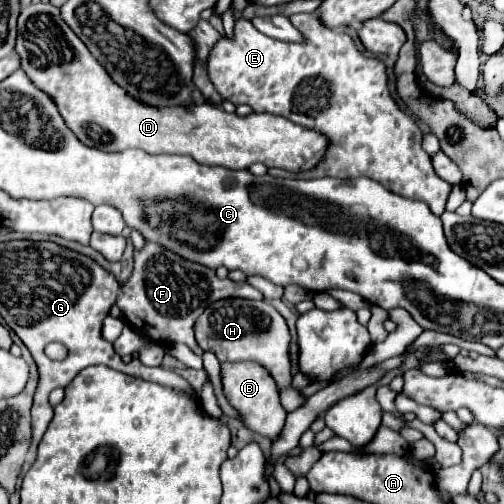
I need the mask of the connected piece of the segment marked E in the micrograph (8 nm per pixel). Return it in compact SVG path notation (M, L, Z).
M300 13L300 15L290 17L290 21L292 21L292 25L294 25L296 29L300 29L300 33L304 33L304 37L306 37L304 43L284 43L284 41L278 41L278 39L272 39L272 37L260 33L256 27L252 27L252 23L246 21L246 19L238 19L238 21L236 21L236 25L234 25L234 35L232 35L232 37L220 37L220 39L218 39L218 43L210 49L210 55L208 55L208 77L210 77L212 85L216 87L216 91L220 93L220 97L232 101L234 105L246 103L246 105L250 105L256 113L272 113L272 115L286 117L286 119L290 119L290 121L296 123L296 125L302 125L302 127L306 127L306 129L314 129L314 131L324 133L324 135L328 137L328 145L330 145L330 147L326 149L324 159L320 159L320 163L318 163L316 167L312 167L312 169L308 169L308 171L302 171L302 173L296 173L296 177L300 177L300 179L314 179L314 177L354 179L354 177L364 175L364 177L370 177L370 179L378 181L380 185L384 185L388 191L392 191L392 193L396 193L396 195L402 195L402 197L408 197L408 199L416 199L416 201L424 201L436 215L442 215L452 185L446 183L446 181L442 181L442 179L434 173L432 163L430 163L430 155L428 155L426 151L422 151L422 149L418 149L418 147L416 147L416 149L412 147L412 145L414 145L414 139L420 135L420 129L418 129L416 121L414 121L412 117L408 117L404 111L400 111L400 107L398 107L398 105L394 103L394 99L390 97L390 91L388 91L388 77L386 77L386 67L384 67L384 63L380 63L380 61L374 59L374 57L364 57L364 55L356 49L354 41L352 41L348 35L334 33L334 31L330 31L328 27L324 27L324 25L316 19L316 13L310 13L310 15Z

